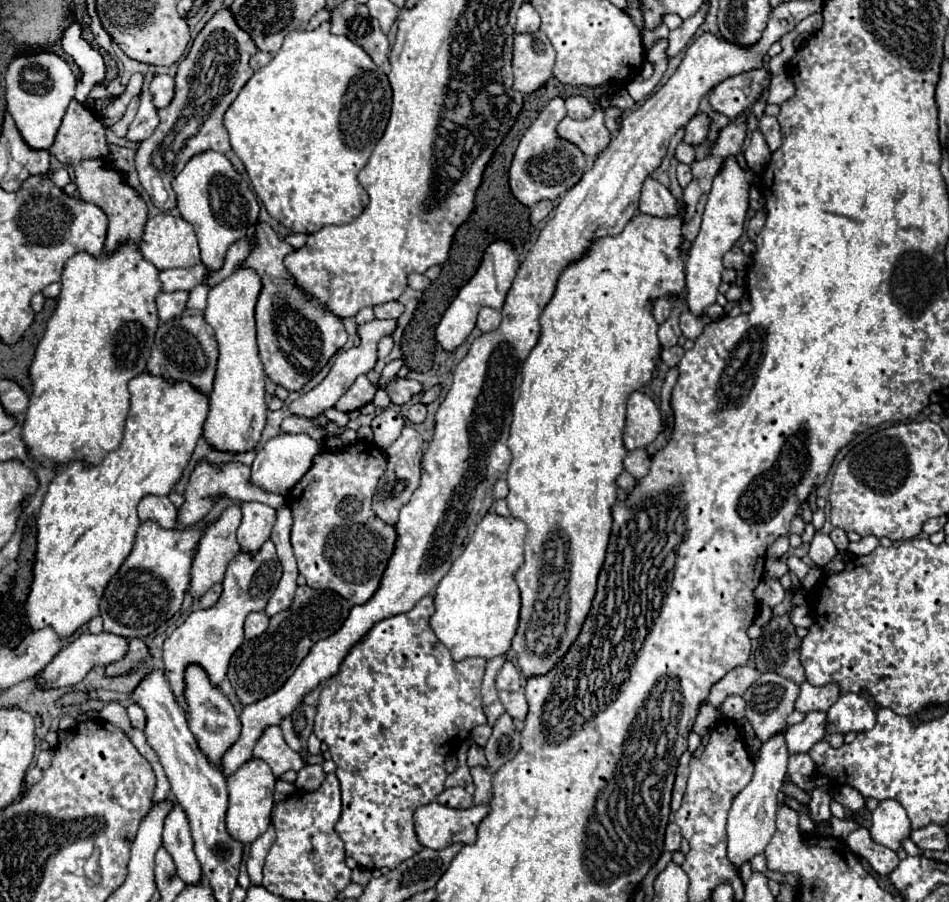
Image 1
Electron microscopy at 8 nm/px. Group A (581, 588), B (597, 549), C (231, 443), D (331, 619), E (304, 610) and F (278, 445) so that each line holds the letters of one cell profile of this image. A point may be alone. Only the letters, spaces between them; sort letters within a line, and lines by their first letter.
A B
C
D E
F

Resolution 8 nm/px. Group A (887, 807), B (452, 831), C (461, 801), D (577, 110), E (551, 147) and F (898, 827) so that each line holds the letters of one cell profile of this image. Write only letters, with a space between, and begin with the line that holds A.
A F
B
C
D
E

